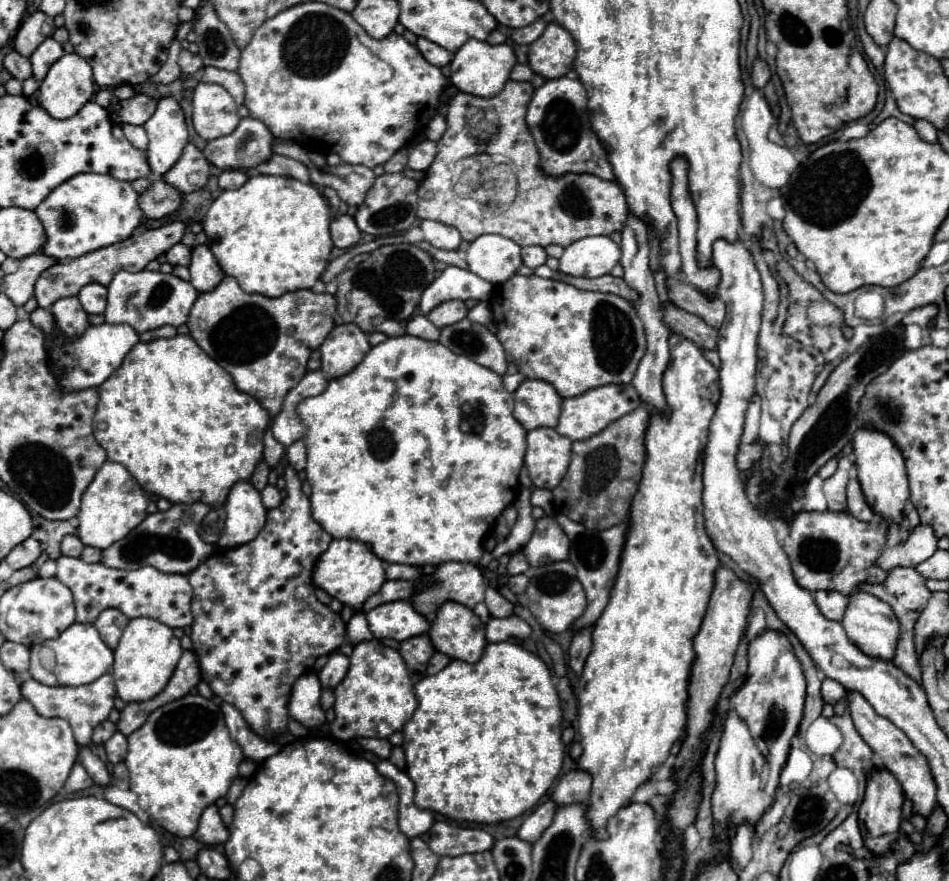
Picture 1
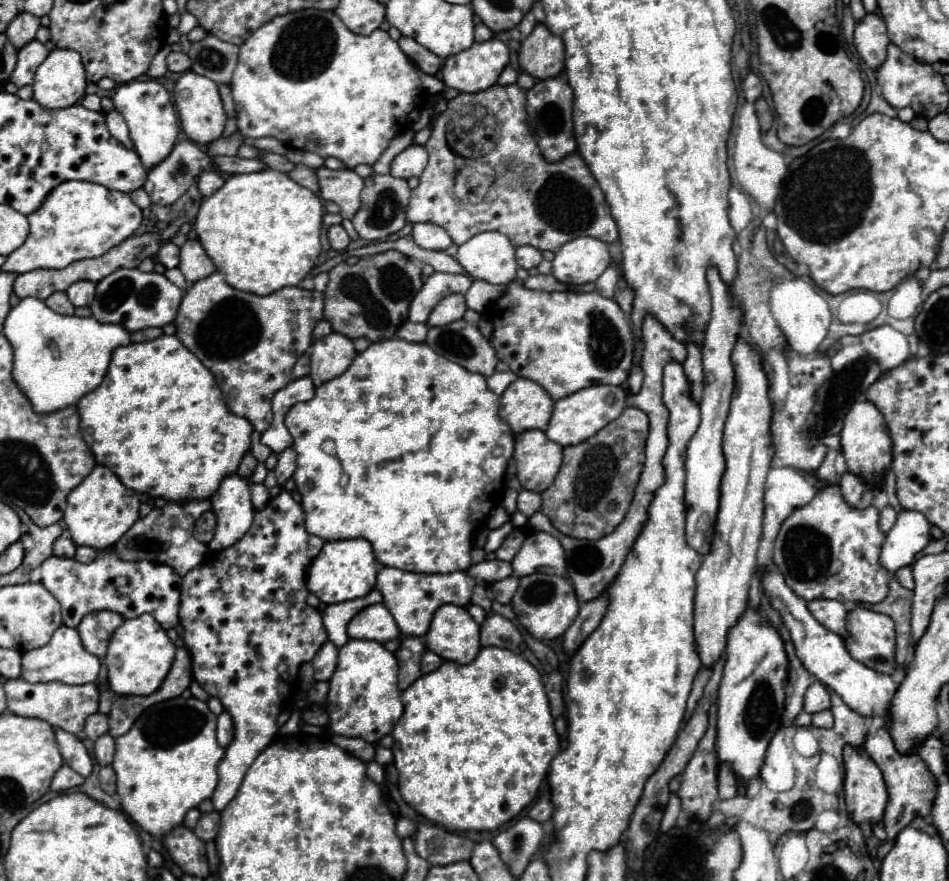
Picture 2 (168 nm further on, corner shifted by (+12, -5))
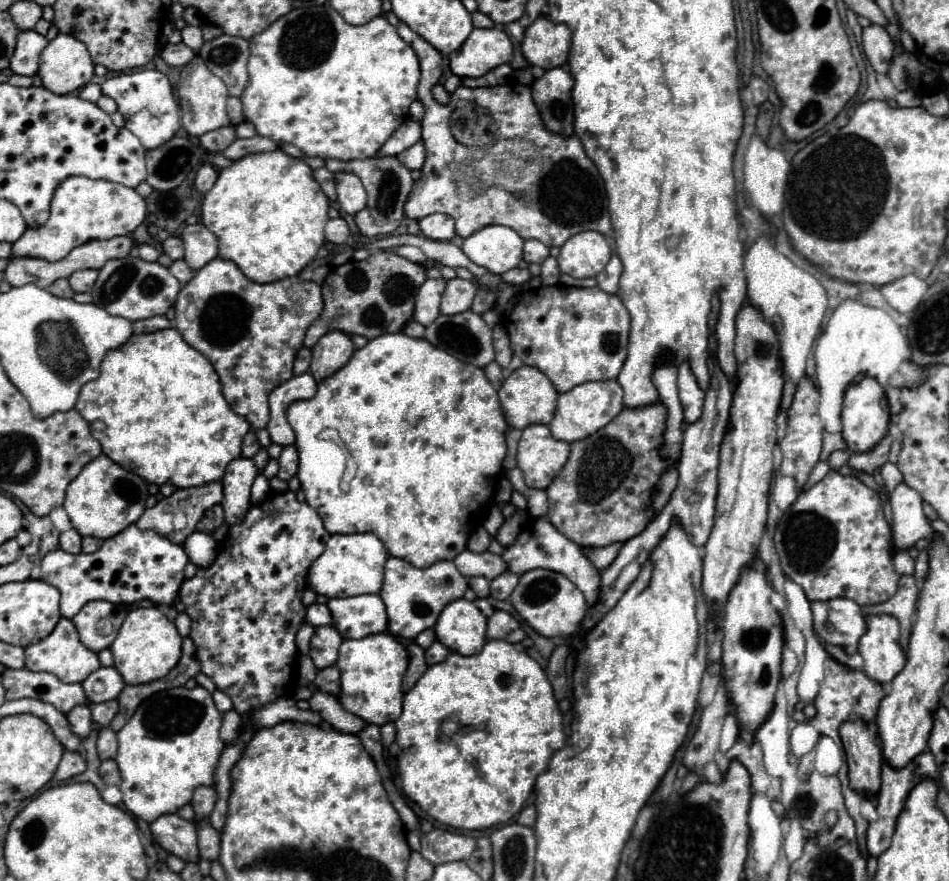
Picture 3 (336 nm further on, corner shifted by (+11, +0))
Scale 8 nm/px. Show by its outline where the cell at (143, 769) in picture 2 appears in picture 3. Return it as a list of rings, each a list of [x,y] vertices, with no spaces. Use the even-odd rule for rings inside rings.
[[[197,685],[195,689],[187,687],[167,689],[143,701],[133,713],[133,717],[127,721],[127,725],[117,733],[119,751],[115,761],[121,771],[121,793],[125,807],[135,817],[141,817],[147,823],[151,823],[157,817],[165,813],[175,813],[179,807],[187,805],[191,801],[195,787],[213,783],[215,767],[219,763],[221,751],[225,749],[225,743],[219,737],[219,729],[221,729],[221,713],[213,703],[211,693],[201,685]]]

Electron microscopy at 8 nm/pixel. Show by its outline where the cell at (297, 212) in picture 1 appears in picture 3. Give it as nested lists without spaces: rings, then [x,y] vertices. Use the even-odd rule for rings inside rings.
[[[283,149],[245,155],[233,161],[219,173],[219,179],[205,193],[201,205],[203,225],[219,239],[219,257],[233,261],[249,279],[257,283],[273,283],[297,275],[319,251],[325,241],[323,229],[327,223],[329,199],[313,177],[313,169]]]

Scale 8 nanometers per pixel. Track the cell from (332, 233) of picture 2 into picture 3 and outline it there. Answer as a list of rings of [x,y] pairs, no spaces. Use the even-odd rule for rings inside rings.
[[[337,217],[337,219],[329,219],[327,225],[325,225],[325,239],[329,243],[335,243],[335,245],[341,245],[345,243],[349,237],[349,225],[345,219]]]

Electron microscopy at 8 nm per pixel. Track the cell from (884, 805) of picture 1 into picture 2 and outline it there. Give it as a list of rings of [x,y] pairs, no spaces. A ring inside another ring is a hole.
[[[850,746],[844,748],[844,790],[848,816],[854,824],[876,824],[884,816],[888,802],[886,784],[880,768],[862,752]]]

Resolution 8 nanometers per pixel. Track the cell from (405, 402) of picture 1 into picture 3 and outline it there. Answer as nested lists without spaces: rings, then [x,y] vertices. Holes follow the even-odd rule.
[[[385,333],[385,335],[371,339],[365,347],[357,349],[353,353],[351,361],[343,369],[339,369],[335,375],[331,375],[323,383],[319,383],[317,395],[313,399],[295,401],[287,409],[287,421],[293,427],[295,437],[297,437],[295,447],[301,457],[297,477],[301,481],[301,489],[305,493],[307,503],[313,509],[317,509],[317,513],[321,515],[325,529],[331,535],[333,533],[367,533],[369,531],[385,543],[389,555],[405,559],[415,567],[429,567],[441,559],[451,561],[451,559],[455,559],[455,555],[459,555],[465,549],[469,533],[474,531],[473,527],[482,525],[486,518],[488,510],[480,509],[484,509],[483,507],[491,501],[491,495],[495,491],[495,479],[501,471],[501,463],[503,463],[505,451],[507,451],[507,445],[505,445],[507,421],[503,417],[503,411],[499,409],[497,389],[487,381],[483,369],[479,369],[475,365],[467,365],[467,363],[459,361],[457,357],[451,357],[447,351],[433,347],[427,339],[413,339],[413,337],[407,337],[405,333]],[[343,469],[345,469],[345,473],[343,473]],[[355,471],[357,471],[357,475],[355,475]],[[341,475],[343,475],[343,479],[341,479]],[[473,503],[475,503],[475,509],[478,509],[475,514],[471,514],[469,511],[469,507]]]

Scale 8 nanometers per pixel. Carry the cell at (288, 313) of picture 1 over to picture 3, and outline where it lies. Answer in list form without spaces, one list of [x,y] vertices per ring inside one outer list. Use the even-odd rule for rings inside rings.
[[[215,257],[179,291],[175,301],[175,329],[193,349],[203,353],[213,363],[223,385],[223,397],[231,409],[245,417],[253,429],[263,429],[269,423],[267,397],[277,385],[293,377],[295,351],[303,347],[307,327],[321,315],[321,311],[323,297],[317,283],[301,281],[299,277],[285,277],[273,283],[255,283],[247,279],[233,261]]]

